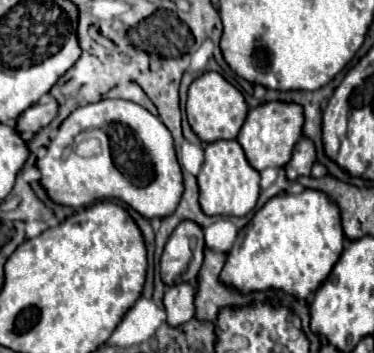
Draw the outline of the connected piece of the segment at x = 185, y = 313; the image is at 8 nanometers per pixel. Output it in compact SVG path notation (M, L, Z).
M186 282L166 288L162 302L164 302L168 326L172 328L182 326L184 322L194 318L194 284Z

